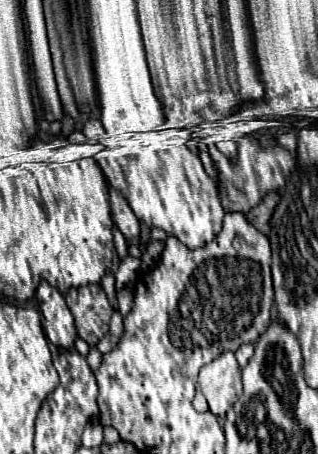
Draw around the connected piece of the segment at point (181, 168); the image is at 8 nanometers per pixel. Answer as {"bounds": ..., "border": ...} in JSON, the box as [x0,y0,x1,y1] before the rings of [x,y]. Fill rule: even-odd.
{"bounds":[94,142,224,248],"border":[[[166,142],[162,146],[162,152],[146,152],[144,154],[126,154],[122,148],[106,148],[94,156],[94,160],[100,164],[102,172],[110,174],[106,176],[108,184],[116,188],[130,204],[130,208],[136,212],[138,220],[146,222],[150,228],[162,228],[168,234],[176,236],[180,242],[188,244],[188,248],[198,248],[200,244],[206,244],[208,240],[214,240],[216,234],[222,228],[222,216],[224,208],[220,204],[218,184],[204,172],[202,162],[198,154],[192,154],[184,144],[174,146],[170,152],[166,150]]]}

